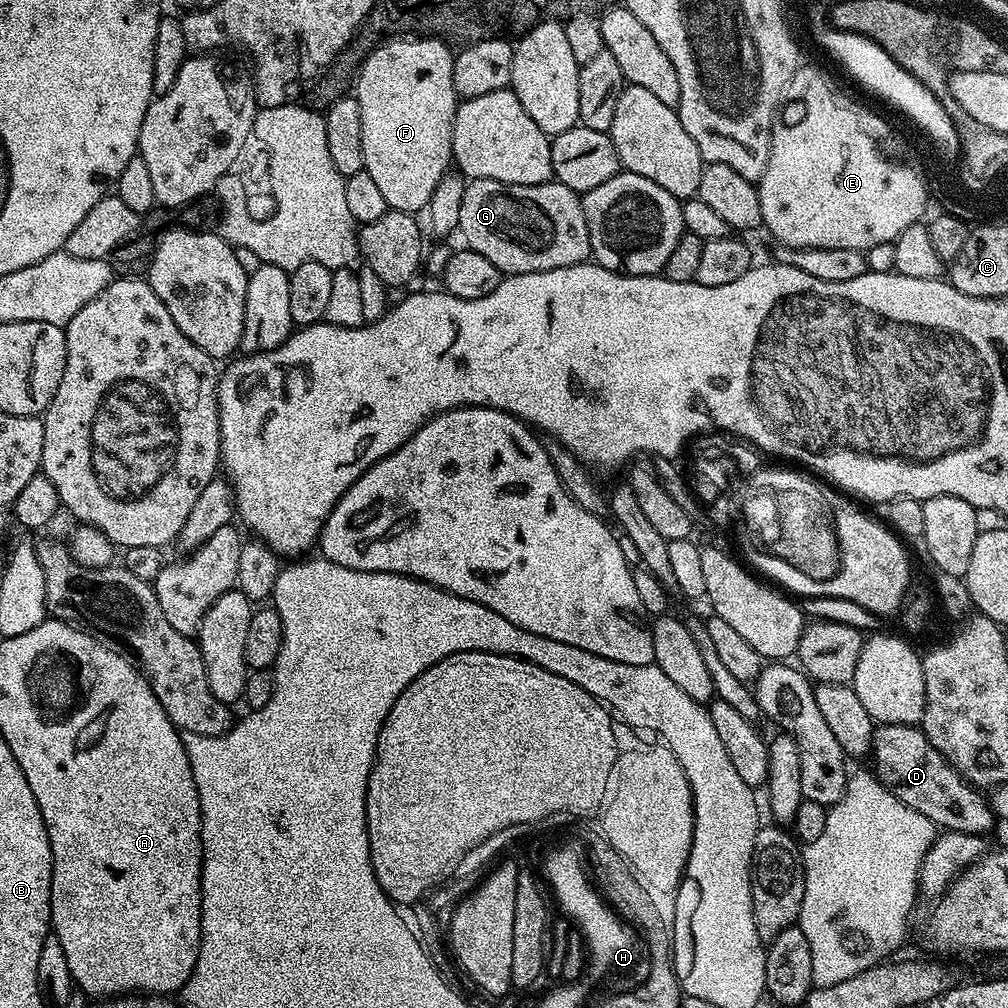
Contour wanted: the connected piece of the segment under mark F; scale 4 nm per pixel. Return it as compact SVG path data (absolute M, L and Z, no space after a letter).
M389 39L381 43L364 59L354 80L354 95L362 110L364 171L374 178L391 211L413 214L423 213L427 209L434 190L444 176L449 175L453 163L452 127L458 107L452 69L453 49L443 40L420 39L424 40Z

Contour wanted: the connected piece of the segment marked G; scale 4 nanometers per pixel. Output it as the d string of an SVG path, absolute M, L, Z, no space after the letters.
M469 179L462 194L462 210L459 235L464 235L463 243L478 254L490 258L502 274L517 272L545 272L566 266L585 263L592 255L590 230L581 197L574 190L555 182L518 186L503 184L497 180Z

